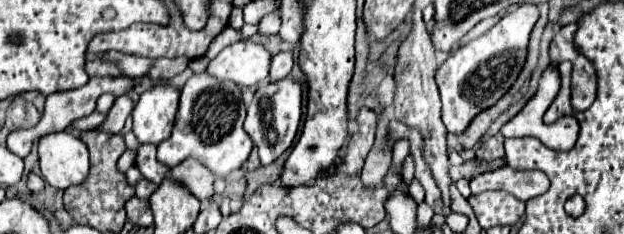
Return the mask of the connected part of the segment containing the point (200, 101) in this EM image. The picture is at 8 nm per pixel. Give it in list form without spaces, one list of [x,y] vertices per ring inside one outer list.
[[[207,71],[195,73],[181,89],[181,103],[173,133],[167,141],[159,143],[157,159],[167,167],[175,167],[187,157],[195,157],[203,161],[203,165],[207,165],[215,175],[227,177],[247,161],[253,147],[243,129],[243,121],[245,103],[241,99],[241,89],[231,81],[227,83],[211,77]]]

